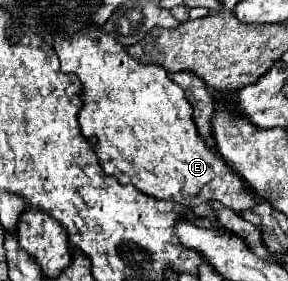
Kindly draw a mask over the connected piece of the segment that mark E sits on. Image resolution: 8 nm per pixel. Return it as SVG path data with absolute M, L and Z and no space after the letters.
M95 25L69 37L65 37L65 33L55 33L53 49L61 61L61 71L75 73L83 85L83 107L79 111L81 133L93 141L93 149L107 175L113 175L121 185L133 185L155 199L167 199L187 207L191 215L186 220L206 229L212 228L216 220L212 209L215 201L235 213L243 213L257 205L257 195L253 189L247 187L233 167L229 167L199 135L193 123L191 103L187 101L183 89L171 81L169 73L161 65L133 59L113 33L105 33Z

